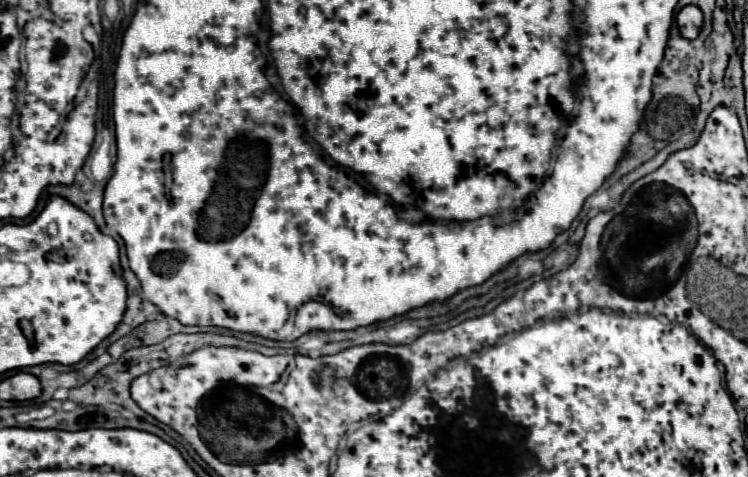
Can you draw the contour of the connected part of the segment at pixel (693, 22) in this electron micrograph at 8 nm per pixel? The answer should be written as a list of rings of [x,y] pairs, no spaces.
[[[684,6],[676,14],[676,24],[680,30],[680,36],[684,38],[696,38],[702,28],[702,12],[698,6]]]

